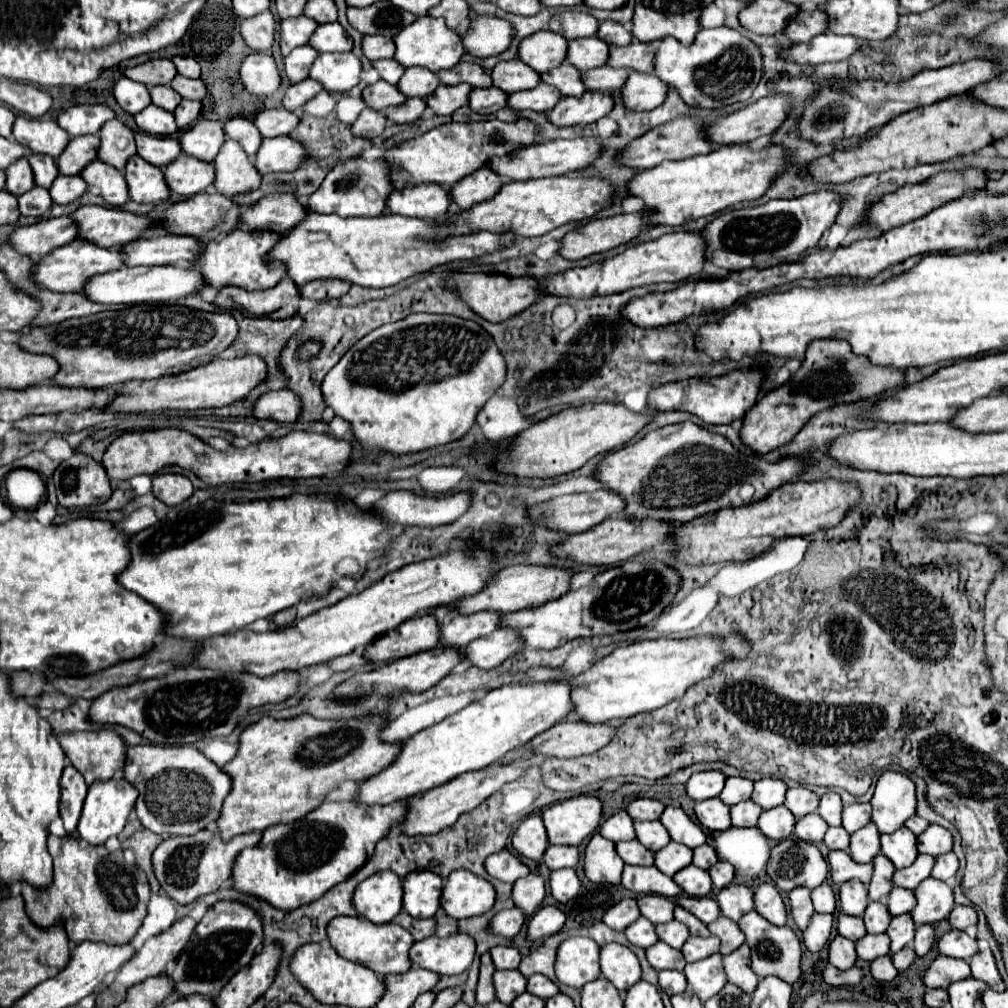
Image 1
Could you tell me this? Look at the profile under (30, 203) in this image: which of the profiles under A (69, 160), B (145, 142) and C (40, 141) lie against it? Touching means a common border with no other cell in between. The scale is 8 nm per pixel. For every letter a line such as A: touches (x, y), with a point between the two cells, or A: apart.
A: apart
B: apart
C: apart

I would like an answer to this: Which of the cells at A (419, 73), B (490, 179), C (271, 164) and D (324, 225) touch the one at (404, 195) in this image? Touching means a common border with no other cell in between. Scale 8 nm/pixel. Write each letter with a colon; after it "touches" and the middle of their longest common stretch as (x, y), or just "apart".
A: apart
B: touches (449, 198)
C: apart
D: touches (410, 217)

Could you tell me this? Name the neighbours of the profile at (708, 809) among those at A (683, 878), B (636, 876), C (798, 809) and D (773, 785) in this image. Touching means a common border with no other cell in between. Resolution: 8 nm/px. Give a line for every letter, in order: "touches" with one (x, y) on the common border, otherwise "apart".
A: apart
B: apart
C: apart
D: apart

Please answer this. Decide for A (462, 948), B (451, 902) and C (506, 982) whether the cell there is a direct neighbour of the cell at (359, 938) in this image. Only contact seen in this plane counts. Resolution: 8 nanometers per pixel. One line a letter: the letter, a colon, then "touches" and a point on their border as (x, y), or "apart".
A: touches (408, 955)
B: apart
C: apart

